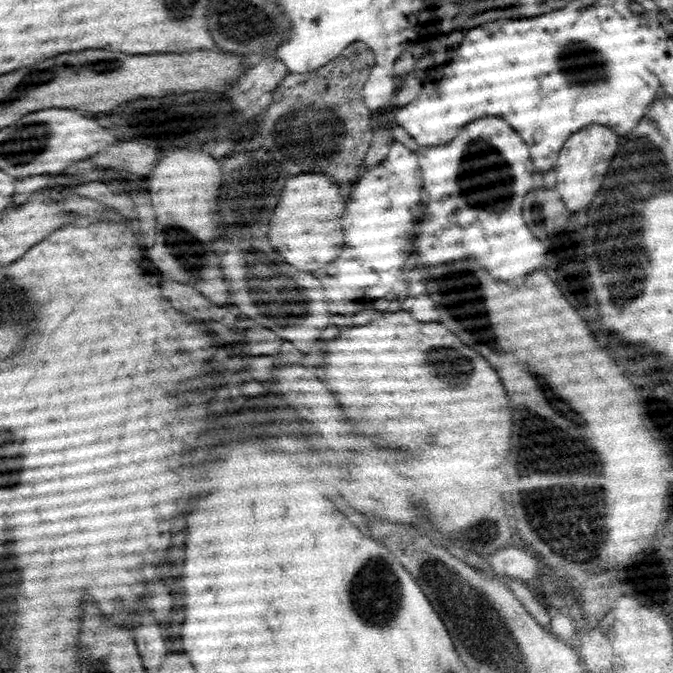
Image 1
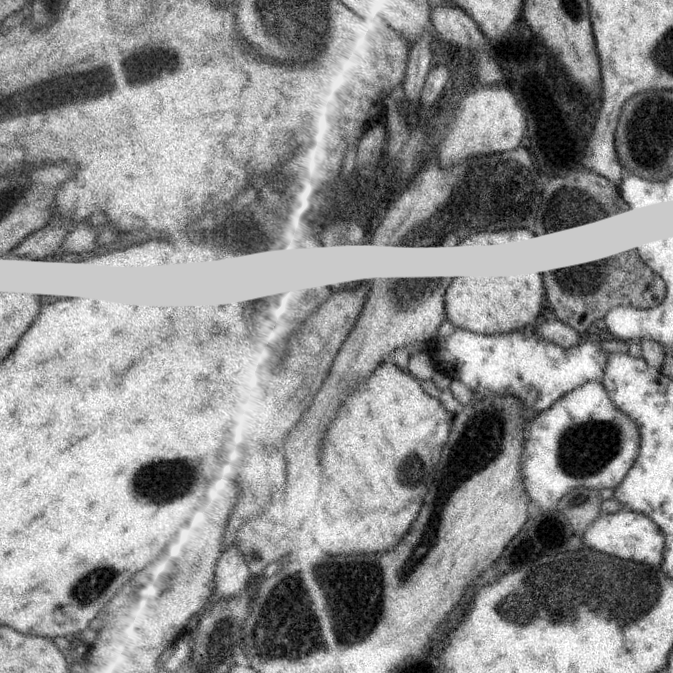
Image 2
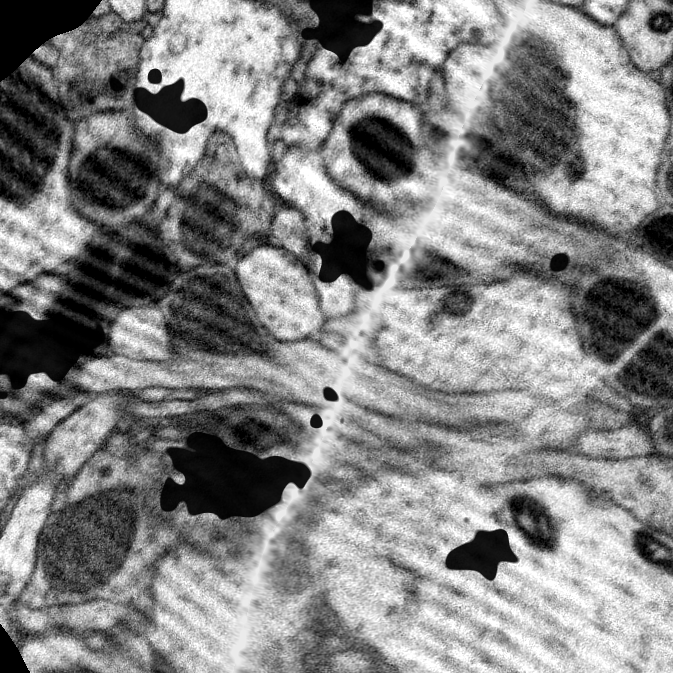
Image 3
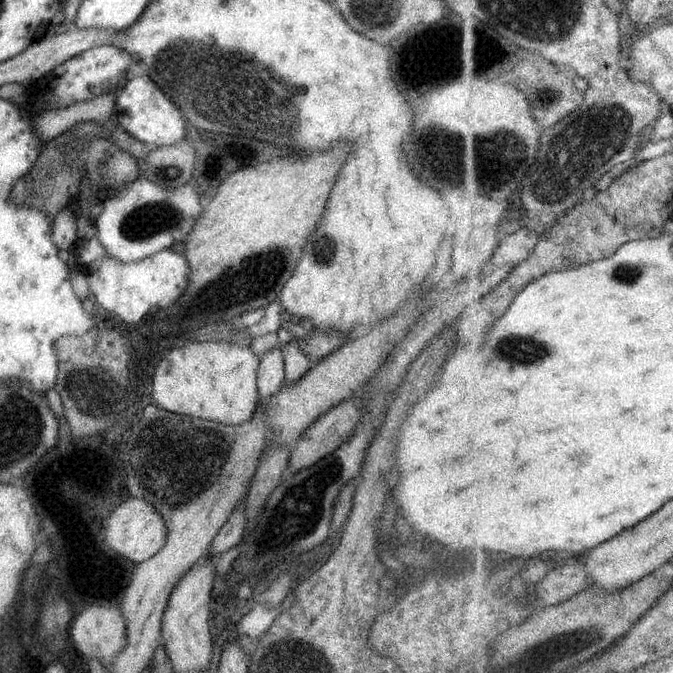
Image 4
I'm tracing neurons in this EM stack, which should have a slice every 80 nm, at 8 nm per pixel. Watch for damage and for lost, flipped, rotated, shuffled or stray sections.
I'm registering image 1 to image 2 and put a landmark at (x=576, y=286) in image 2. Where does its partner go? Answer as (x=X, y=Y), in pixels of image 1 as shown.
(x=335, y=136)

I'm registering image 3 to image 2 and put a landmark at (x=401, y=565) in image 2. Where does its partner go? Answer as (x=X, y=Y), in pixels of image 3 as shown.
(x=562, y=279)

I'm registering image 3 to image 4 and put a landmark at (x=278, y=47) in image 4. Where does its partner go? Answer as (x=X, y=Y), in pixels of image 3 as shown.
(x=599, y=136)

